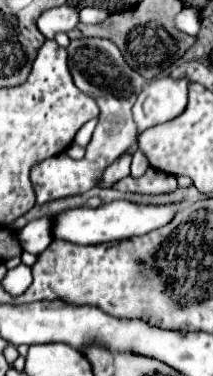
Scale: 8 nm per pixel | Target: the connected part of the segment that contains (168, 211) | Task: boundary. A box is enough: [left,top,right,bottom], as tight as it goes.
[53,201,179,245]

